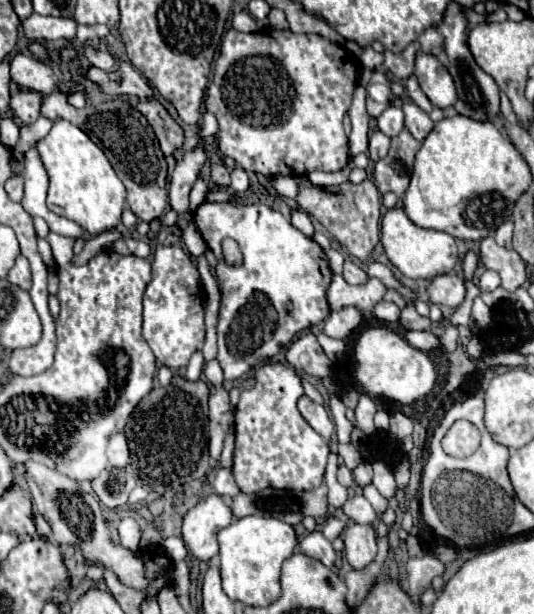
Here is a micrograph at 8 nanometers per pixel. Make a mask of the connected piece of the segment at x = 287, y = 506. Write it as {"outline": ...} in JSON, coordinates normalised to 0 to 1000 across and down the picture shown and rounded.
{"outline":[[[610,788],[581,801],[547,801],[547,798],[513,798],[513,795],[498,795],[479,805],[449,801],[434,811],[431,831],[438,844],[502,837],[517,847],[554,857],[558,850],[566,850],[569,840],[599,844],[610,837],[614,831],[610,805],[614,805]]]}

